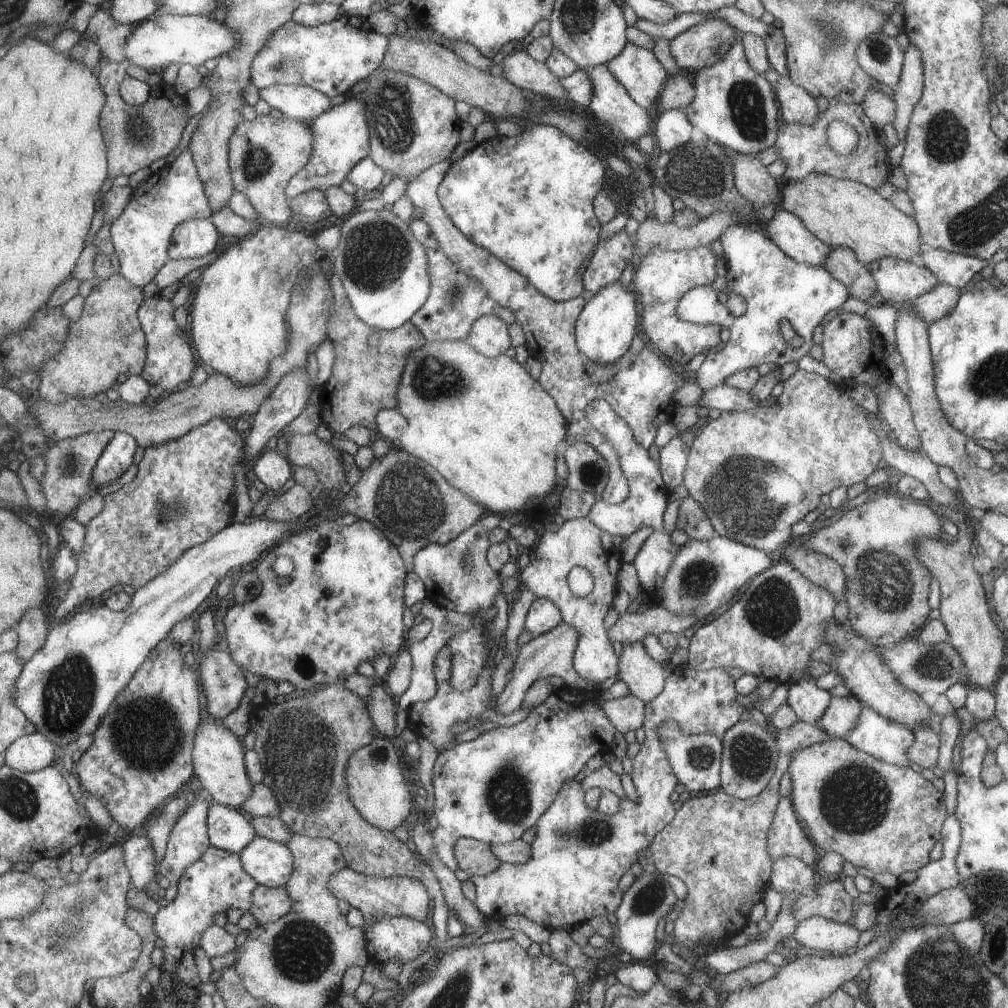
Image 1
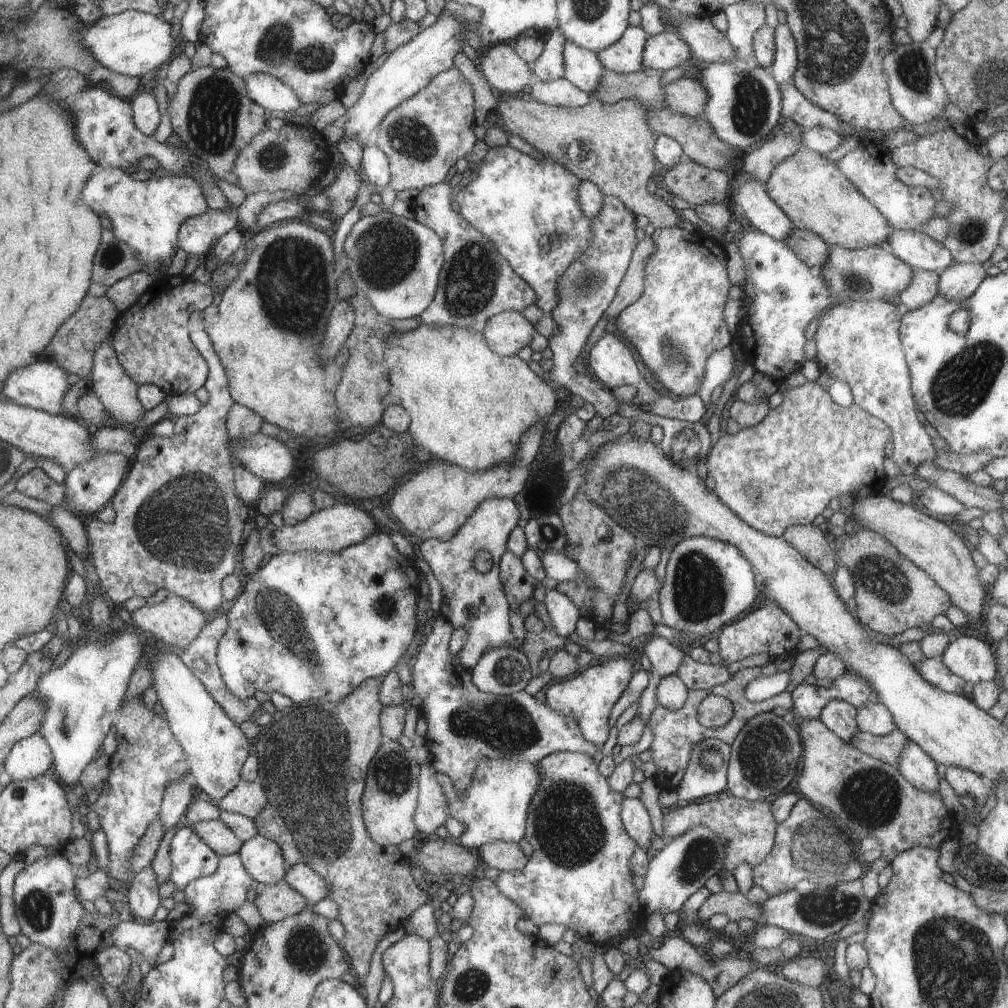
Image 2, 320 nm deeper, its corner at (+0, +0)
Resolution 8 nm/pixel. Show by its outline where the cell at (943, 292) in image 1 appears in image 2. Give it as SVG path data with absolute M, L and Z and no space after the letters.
M954 262L939 272L939 294L948 300L966 300L986 277L981 264Z

